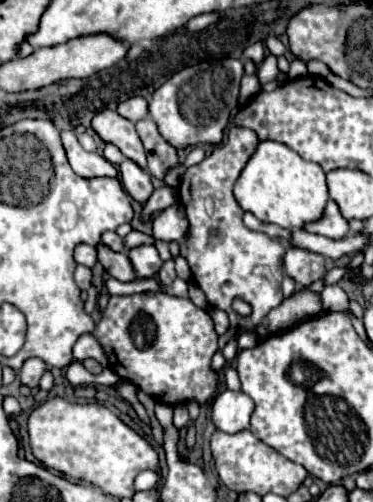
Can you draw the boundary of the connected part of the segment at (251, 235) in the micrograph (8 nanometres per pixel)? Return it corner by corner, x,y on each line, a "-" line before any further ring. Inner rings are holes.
233,125
227,141
205,157
199,165
185,171
179,185
179,201
185,207
189,219
189,233
181,243
181,255
187,259
193,281
207,295
211,307
223,309
229,315
233,327
253,331
265,315
283,301
281,279
283,279
283,255
287,245
281,239
271,239
267,233
251,231
243,223
243,209
233,197
233,183
241,169
253,155
259,137
247,127
-
233,299
243,299
251,305
251,315
241,317
233,311

